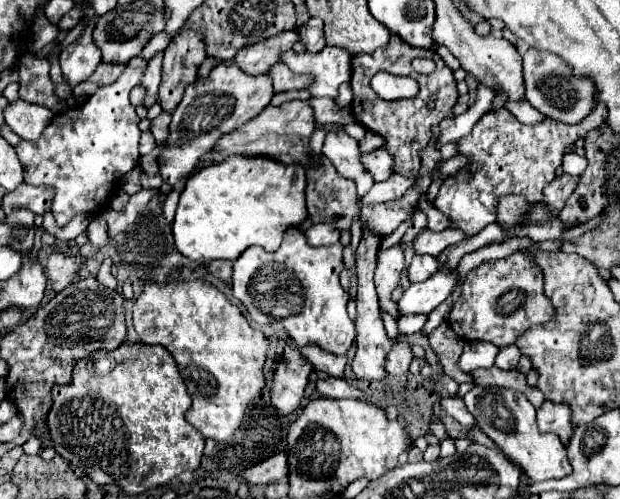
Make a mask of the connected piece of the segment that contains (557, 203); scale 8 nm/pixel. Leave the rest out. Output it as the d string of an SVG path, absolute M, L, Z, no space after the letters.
M559 175L553 179L553 183L549 183L543 191L543 205L547 205L549 213L559 213L565 205L565 201L571 197L571 193L575 191L579 183L579 177L573 177L573 175Z

